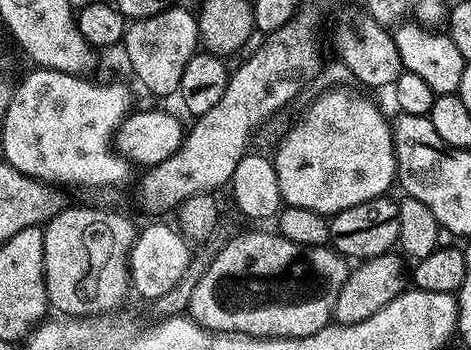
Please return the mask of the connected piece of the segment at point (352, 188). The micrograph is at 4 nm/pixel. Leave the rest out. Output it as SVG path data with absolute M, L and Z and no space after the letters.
M325 92L309 109L305 112L305 117L290 130L285 141L277 148L277 156L272 157L272 162L277 167L279 174L279 194L282 201L288 207L303 206L303 210L315 210L321 213L322 216L329 218L335 212L342 212L351 206L359 206L359 202L367 202L376 196L384 196L390 190L389 187L395 184L397 180L397 159L395 158L395 150L393 149L393 133L391 131L390 121L385 121L385 116L372 104L369 100L364 100L361 96L351 96L345 92Z

